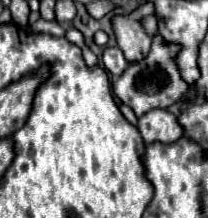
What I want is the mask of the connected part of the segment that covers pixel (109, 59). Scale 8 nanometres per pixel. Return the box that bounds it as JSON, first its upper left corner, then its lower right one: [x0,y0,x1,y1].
[101,46,127,76]

